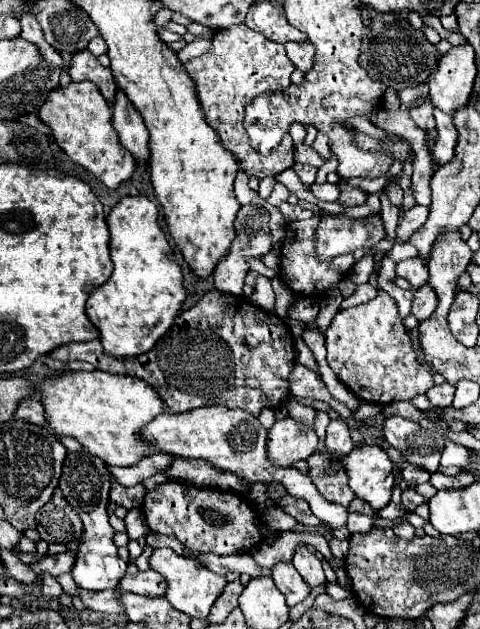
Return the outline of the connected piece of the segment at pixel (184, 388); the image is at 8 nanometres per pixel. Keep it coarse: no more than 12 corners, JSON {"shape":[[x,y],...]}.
{"shape":[[211,290],[137,358],[51,358],[155,386],[173,412],[287,400],[291,330]]}

